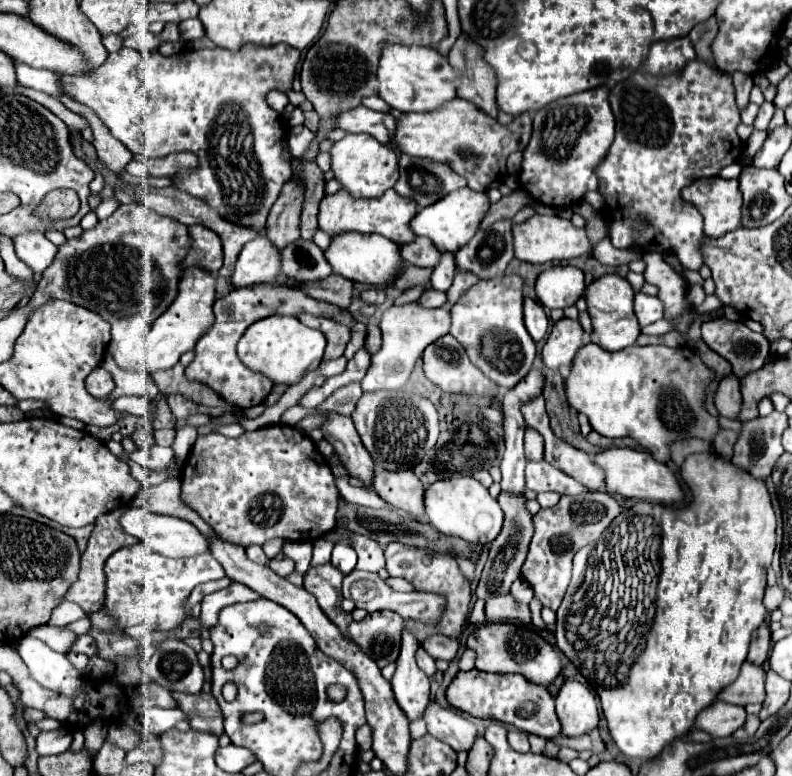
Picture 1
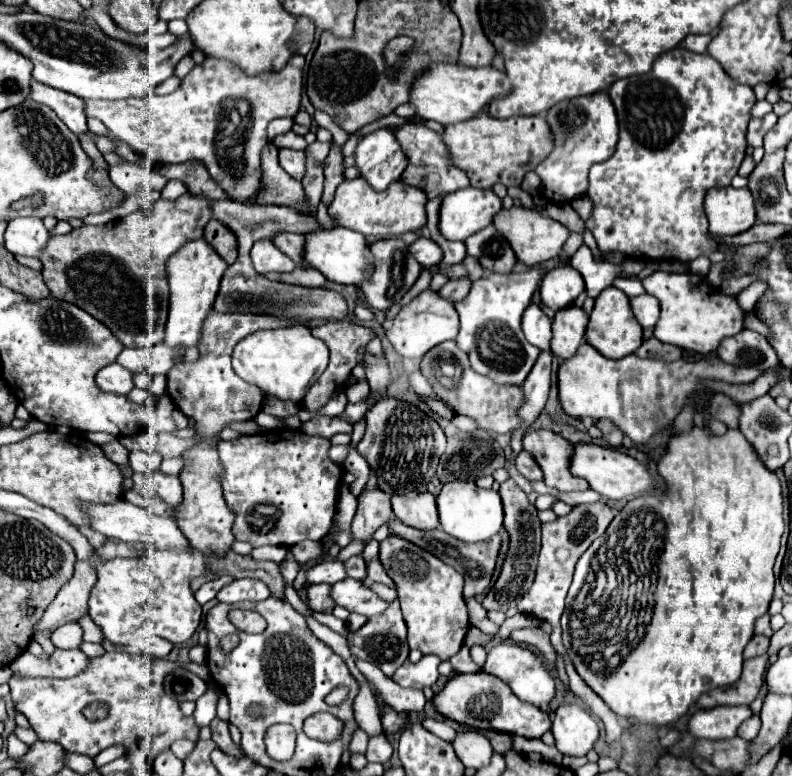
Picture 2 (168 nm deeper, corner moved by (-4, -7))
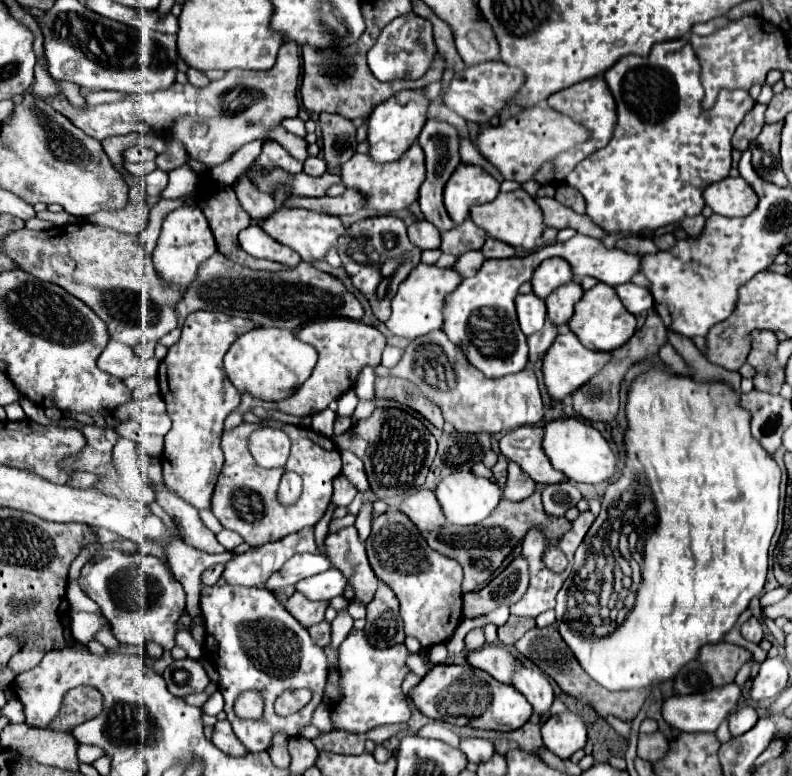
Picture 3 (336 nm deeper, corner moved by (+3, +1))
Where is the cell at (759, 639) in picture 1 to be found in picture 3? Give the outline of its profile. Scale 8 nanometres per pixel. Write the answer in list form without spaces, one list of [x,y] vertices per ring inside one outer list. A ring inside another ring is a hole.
[[[751,618],[747,620],[743,626],[741,626],[741,636],[753,644],[759,644],[761,638],[763,638],[763,628],[761,624],[757,622],[757,618]]]

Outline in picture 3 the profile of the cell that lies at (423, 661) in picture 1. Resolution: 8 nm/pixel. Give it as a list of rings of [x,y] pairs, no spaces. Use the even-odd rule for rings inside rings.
[[[351,630],[345,642],[339,646],[339,672],[343,698],[337,702],[331,712],[331,720],[339,730],[347,732],[369,732],[379,724],[401,724],[407,722],[411,712],[407,698],[401,692],[401,682],[409,674],[407,658],[409,650],[405,644],[397,644],[393,648],[375,650],[367,644],[363,630]]]

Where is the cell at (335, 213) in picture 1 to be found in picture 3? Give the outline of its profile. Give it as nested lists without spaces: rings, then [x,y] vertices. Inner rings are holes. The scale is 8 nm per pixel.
[[[413,144],[401,160],[393,164],[375,164],[371,162],[369,154],[355,154],[349,162],[341,166],[341,180],[343,186],[349,190],[357,190],[365,198],[365,208],[375,210],[379,216],[389,216],[395,212],[401,212],[409,208],[417,196],[419,196],[419,186],[425,180],[425,160],[419,144]]]

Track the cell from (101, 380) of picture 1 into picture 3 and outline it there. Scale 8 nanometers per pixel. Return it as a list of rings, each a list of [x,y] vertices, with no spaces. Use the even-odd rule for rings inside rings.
[[[111,340],[107,344],[107,348],[103,350],[103,354],[97,360],[99,368],[119,380],[125,380],[129,376],[133,376],[139,370],[139,356],[133,352],[131,346],[125,346],[121,342]]]

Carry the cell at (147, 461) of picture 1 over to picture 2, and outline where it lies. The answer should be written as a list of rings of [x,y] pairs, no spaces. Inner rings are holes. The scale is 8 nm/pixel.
[[[160,470],[154,472],[154,482],[158,486],[158,496],[174,510],[180,508],[182,504],[182,484],[178,476],[166,476]]]

